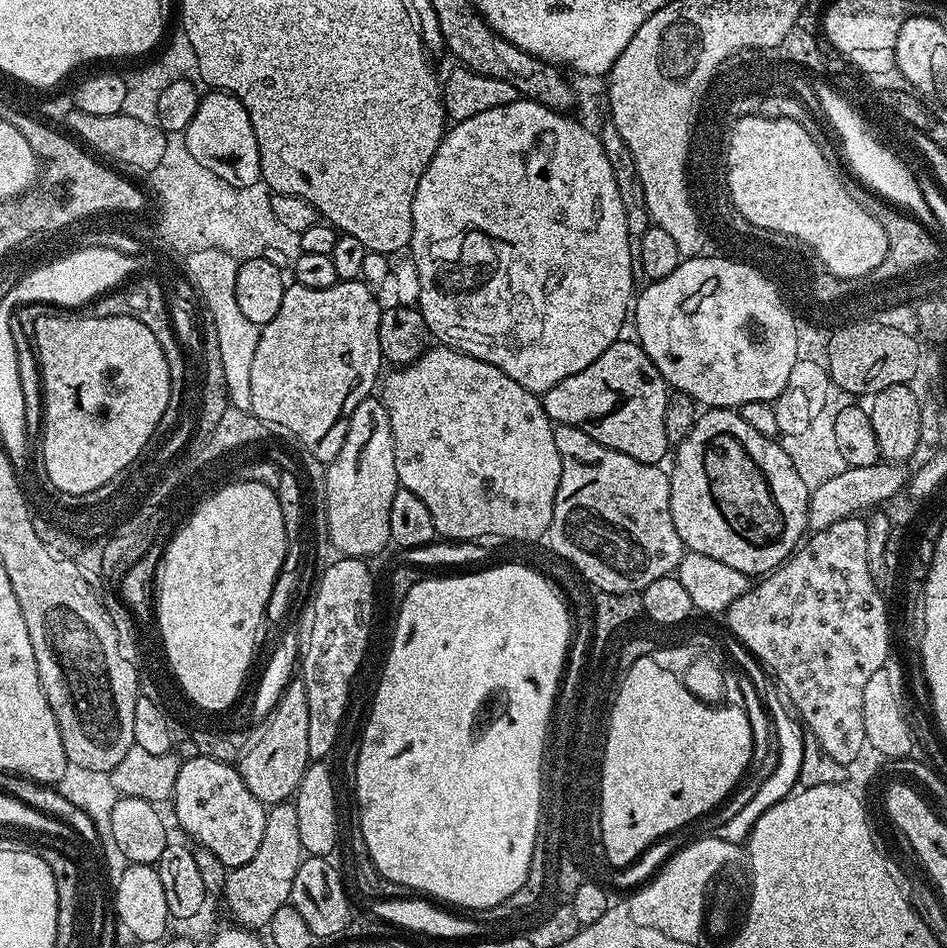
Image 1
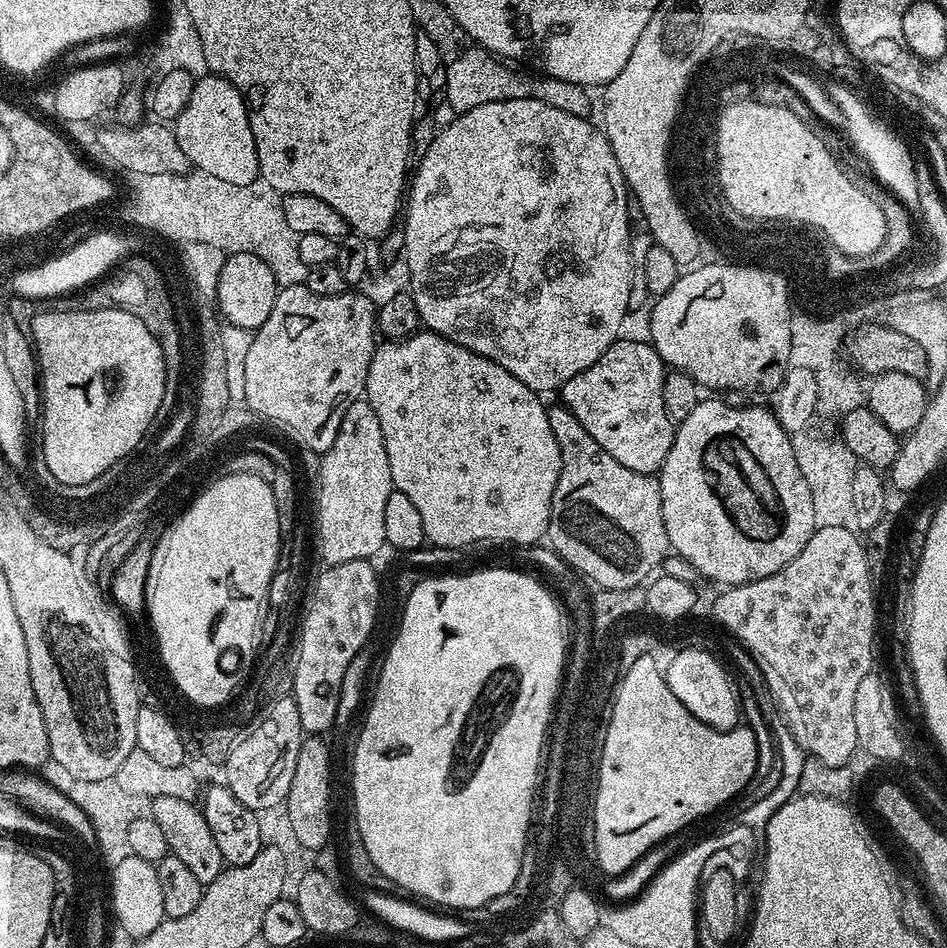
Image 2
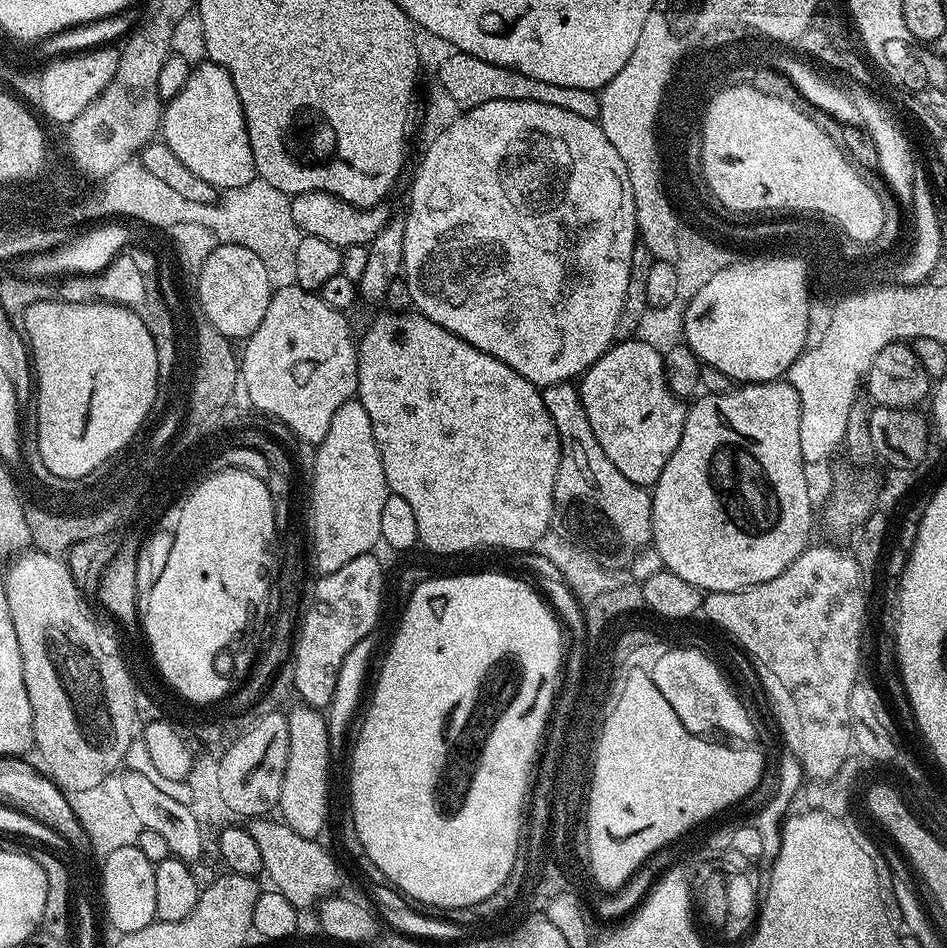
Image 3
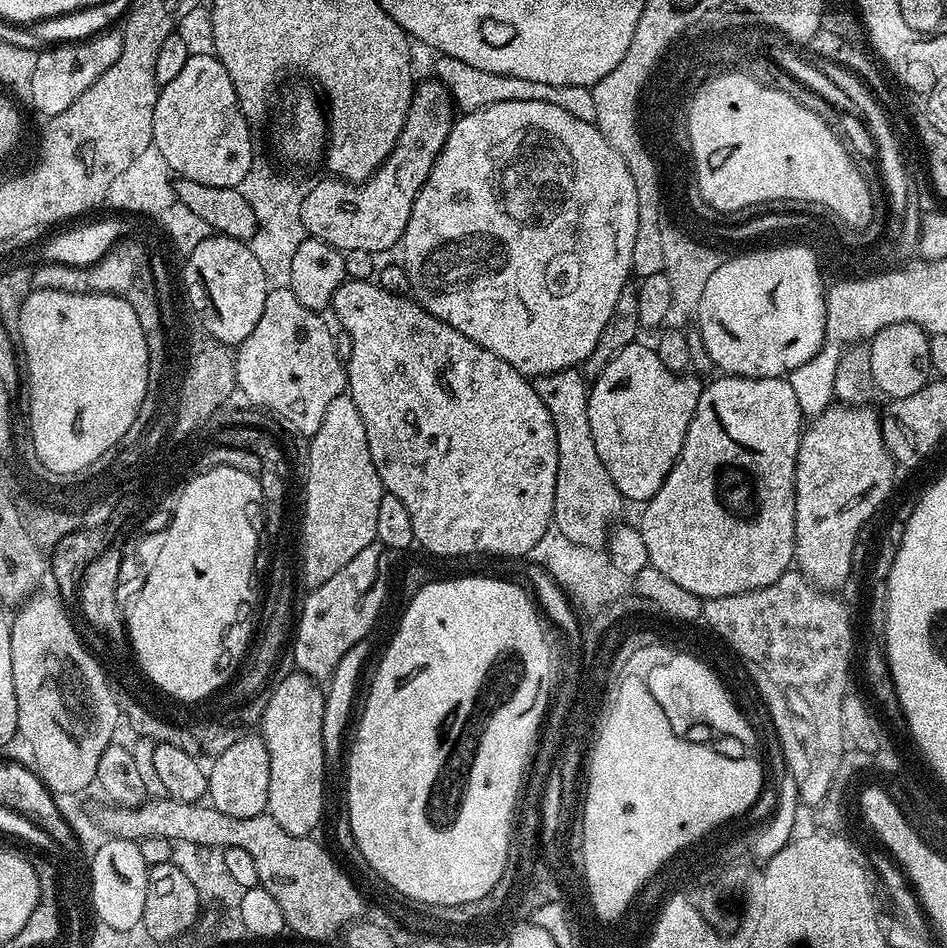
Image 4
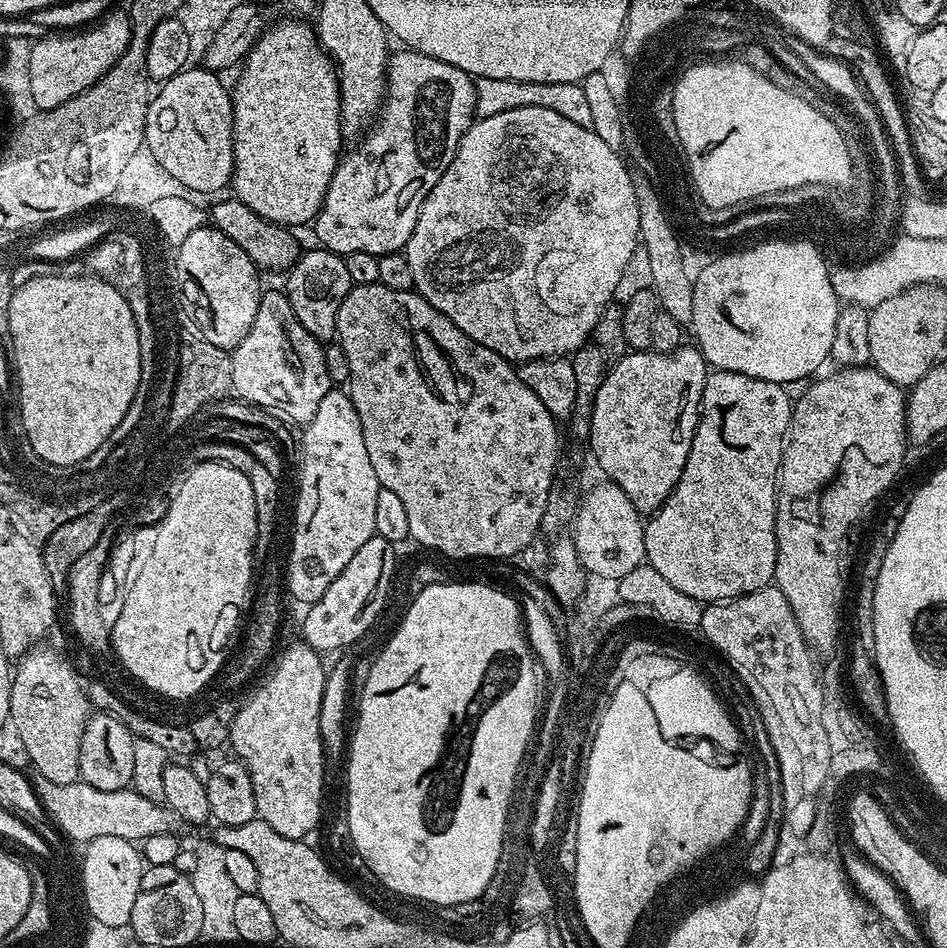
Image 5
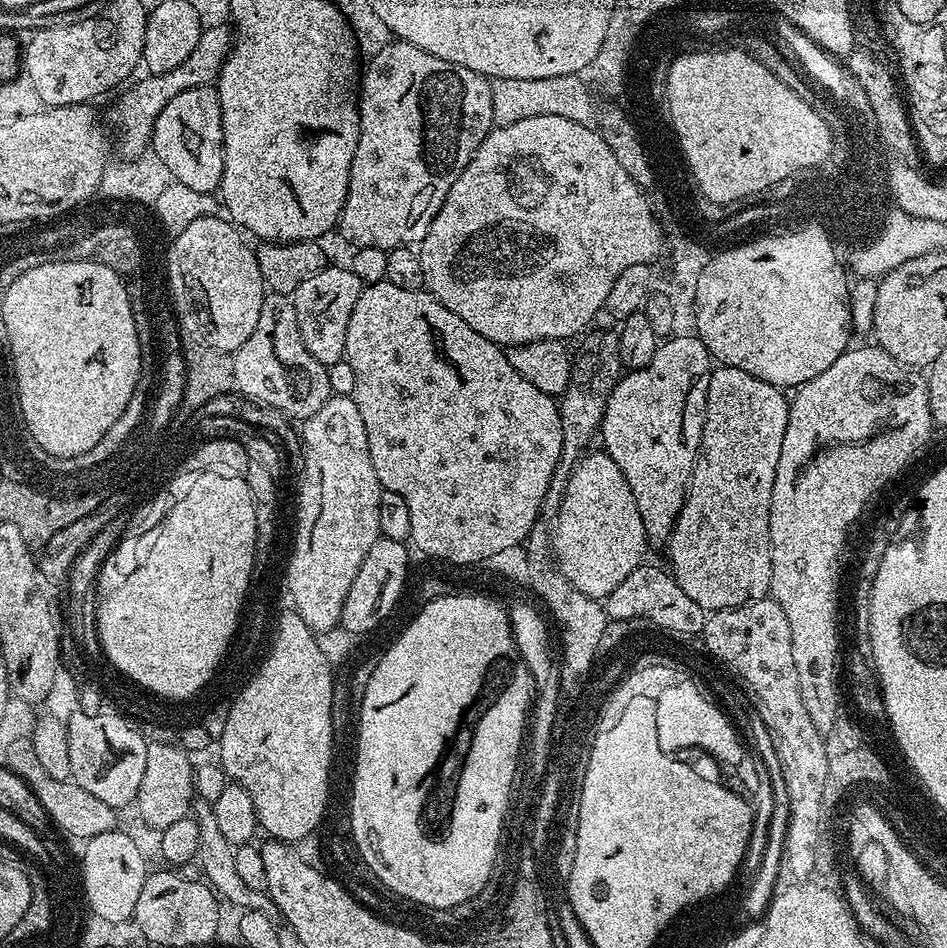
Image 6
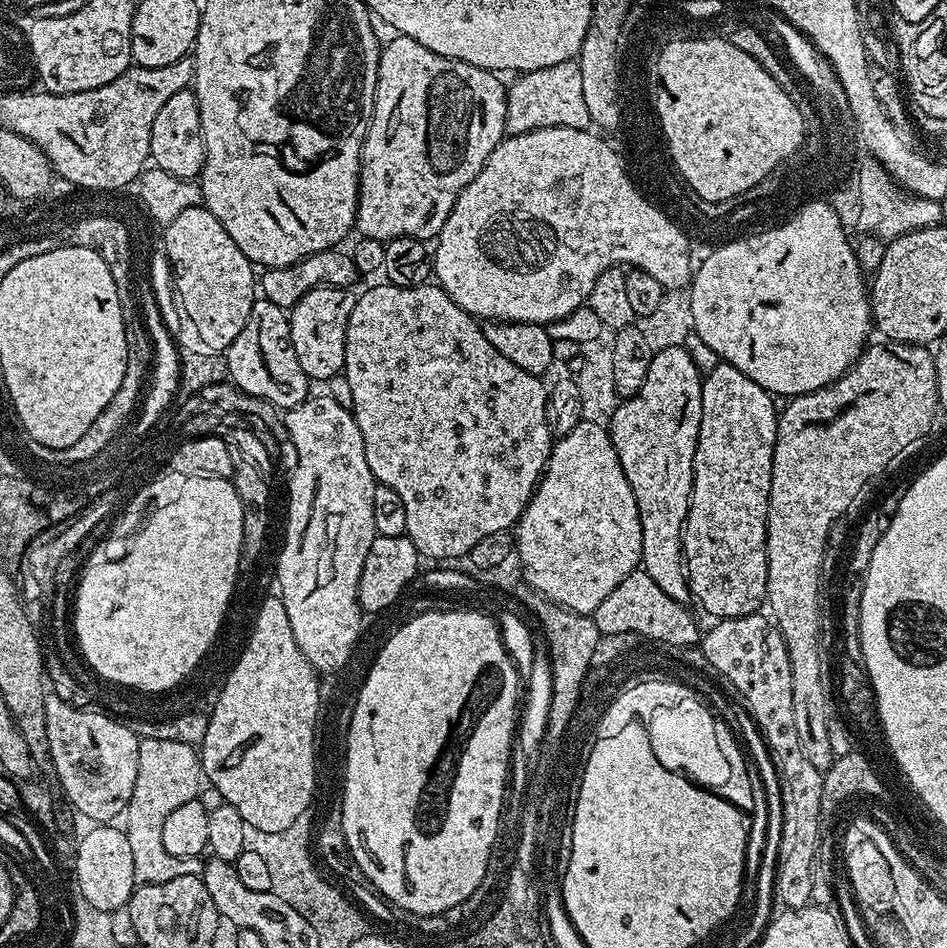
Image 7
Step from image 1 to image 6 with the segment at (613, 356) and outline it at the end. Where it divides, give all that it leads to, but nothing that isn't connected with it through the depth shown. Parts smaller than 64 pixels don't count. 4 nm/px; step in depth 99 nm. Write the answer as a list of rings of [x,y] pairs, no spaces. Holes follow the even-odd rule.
[[[672,334],[663,342],[657,343],[654,358],[650,358],[650,362],[646,367],[633,368],[621,375],[620,381],[614,386],[614,390],[606,402],[604,420],[600,423],[598,436],[599,439],[604,439],[604,444],[602,444],[603,451],[607,452],[610,458],[614,458],[614,462],[618,462],[618,470],[622,470],[622,474],[630,486],[630,494],[634,494],[634,502],[638,502],[638,514],[642,514],[642,526],[644,527],[644,533],[646,534],[649,545],[667,545],[672,528],[675,526],[678,514],[684,505],[684,497],[688,495],[688,482],[692,478],[692,466],[696,463],[697,452],[700,451],[700,439],[702,438],[702,430],[704,429],[704,421],[706,419],[704,407],[706,406],[713,367],[714,361],[708,354],[708,347],[700,341],[699,336],[678,336]]]

